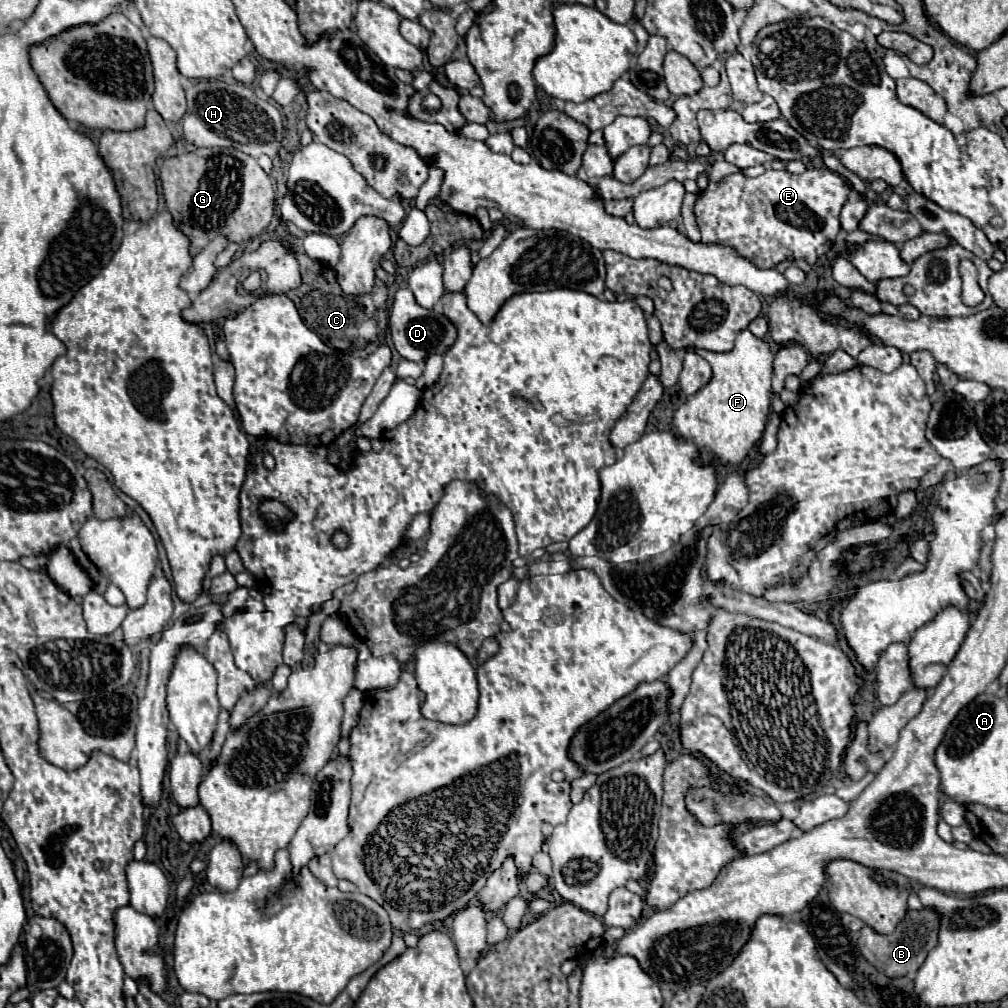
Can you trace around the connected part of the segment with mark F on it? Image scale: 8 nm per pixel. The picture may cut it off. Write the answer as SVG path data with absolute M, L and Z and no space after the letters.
M742 330L736 336L734 352L706 352L704 349L685 349L700 354L710 362L714 376L710 384L698 390L694 396L684 402L672 420L674 436L696 444L700 464L734 464L740 466L748 452L758 446L768 414L770 414L770 396L772 396L772 352L770 346L756 338L750 330Z

